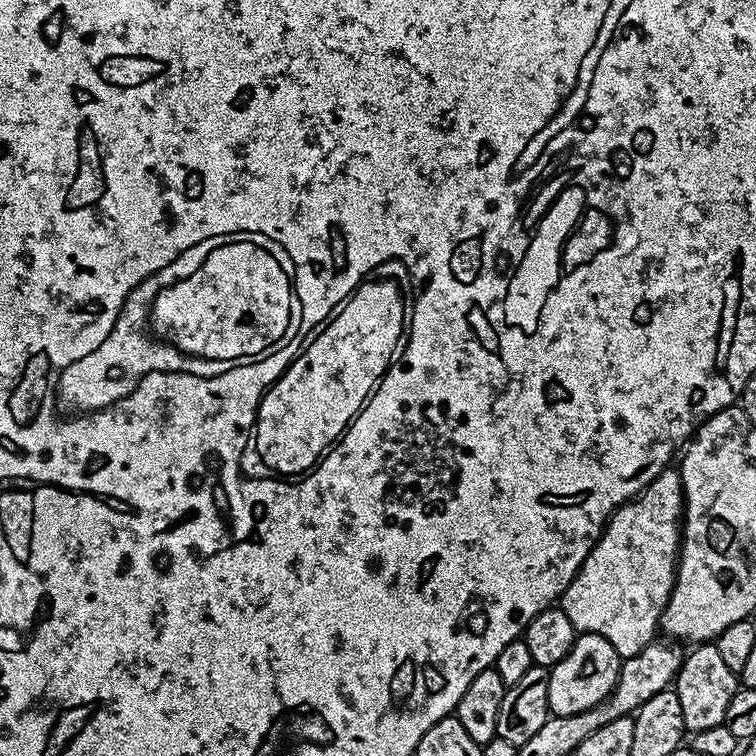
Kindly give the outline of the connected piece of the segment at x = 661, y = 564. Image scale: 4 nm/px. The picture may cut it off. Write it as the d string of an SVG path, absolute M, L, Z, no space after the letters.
M675 467L664 469L650 486L634 500L628 501L613 512L608 523L604 525L604 533L590 550L590 554L580 563L576 577L566 586L558 607L570 618L577 633L598 634L614 646L621 658L638 654L653 641L658 630L658 617L661 606L668 603L668 595L672 593L674 583L674 565L678 560L678 545L682 540L682 532L678 521L682 516L682 493L680 491L680 474Z

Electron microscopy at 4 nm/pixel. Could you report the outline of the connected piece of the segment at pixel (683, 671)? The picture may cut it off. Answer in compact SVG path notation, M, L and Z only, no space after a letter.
M704 642L692 653L683 657L680 670L674 681L674 691L678 698L678 706L682 706L682 722L685 733L710 730L714 726L723 724L726 718L726 706L730 702L732 693L737 691L737 673L730 670L722 662L722 654L718 654L715 643Z

